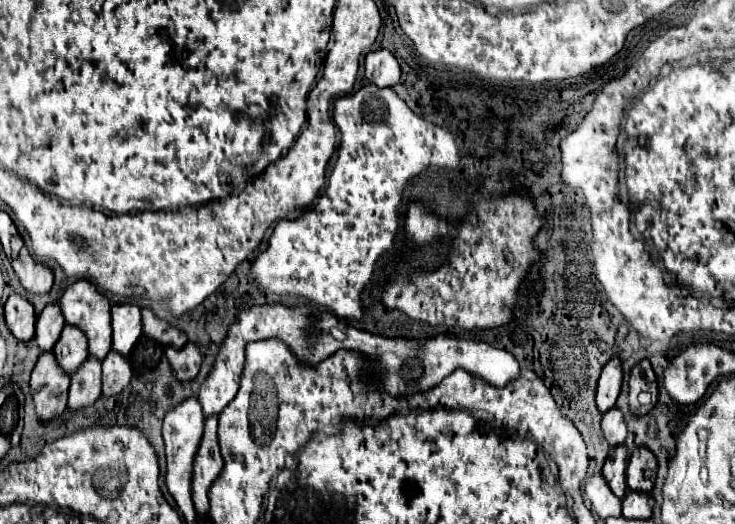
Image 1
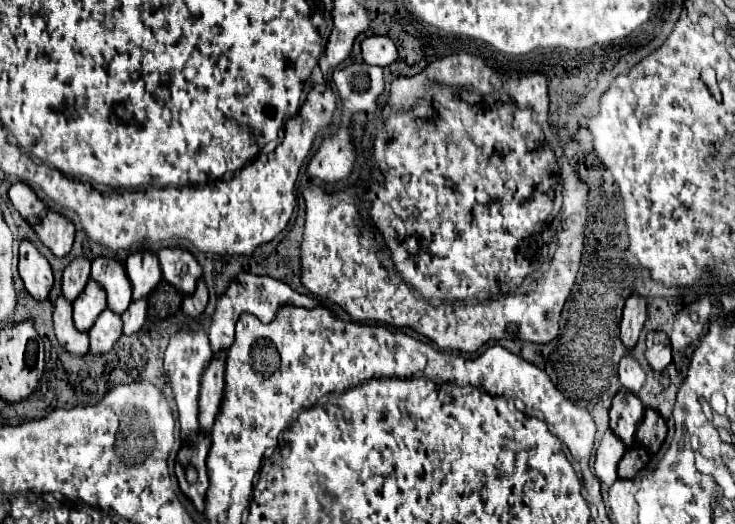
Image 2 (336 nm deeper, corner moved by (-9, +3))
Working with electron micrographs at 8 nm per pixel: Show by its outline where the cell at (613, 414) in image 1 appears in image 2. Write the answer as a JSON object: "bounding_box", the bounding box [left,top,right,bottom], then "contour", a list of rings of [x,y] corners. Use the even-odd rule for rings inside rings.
{"bounding_box":[619,356,645,394],"contour":[[[625,356],[619,362],[619,382],[631,394],[637,394],[641,390],[643,382],[645,382],[645,372],[641,370],[641,366],[635,358]]]}

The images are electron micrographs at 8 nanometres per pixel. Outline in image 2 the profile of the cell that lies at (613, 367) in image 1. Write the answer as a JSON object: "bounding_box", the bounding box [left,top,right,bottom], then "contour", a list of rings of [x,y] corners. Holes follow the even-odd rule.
{"bounding_box":[621,294,647,350],"contour":[[[633,294],[625,302],[623,310],[623,320],[621,320],[621,344],[631,350],[637,344],[639,332],[647,320],[647,310],[645,310],[645,300],[637,294]]]}

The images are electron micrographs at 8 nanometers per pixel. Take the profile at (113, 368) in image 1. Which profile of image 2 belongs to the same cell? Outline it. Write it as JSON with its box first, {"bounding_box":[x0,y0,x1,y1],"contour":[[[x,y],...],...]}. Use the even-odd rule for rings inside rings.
{"bounding_box":[123,300,147,336],"contour":[[[137,300],[131,302],[127,312],[123,312],[123,334],[131,336],[135,332],[139,332],[145,324],[145,314],[147,314],[147,300]]]}

